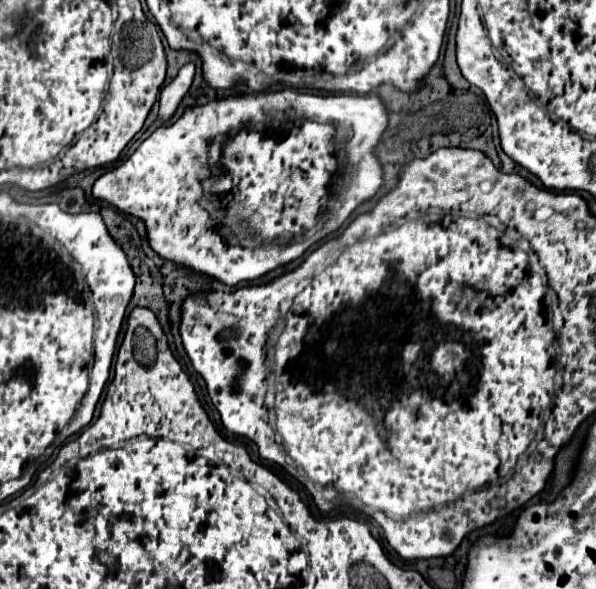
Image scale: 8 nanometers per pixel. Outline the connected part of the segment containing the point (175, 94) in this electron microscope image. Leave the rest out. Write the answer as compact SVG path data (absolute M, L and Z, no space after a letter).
M187 63L181 67L179 75L169 85L165 85L165 89L161 91L161 99L159 99L159 119L169 121L175 115L181 99L191 87L193 75L195 75L195 65Z

